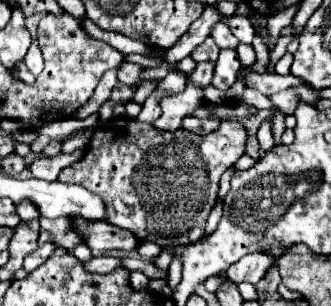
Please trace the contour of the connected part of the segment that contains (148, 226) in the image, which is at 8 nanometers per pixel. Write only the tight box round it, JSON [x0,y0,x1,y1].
[59,118,247,248]

